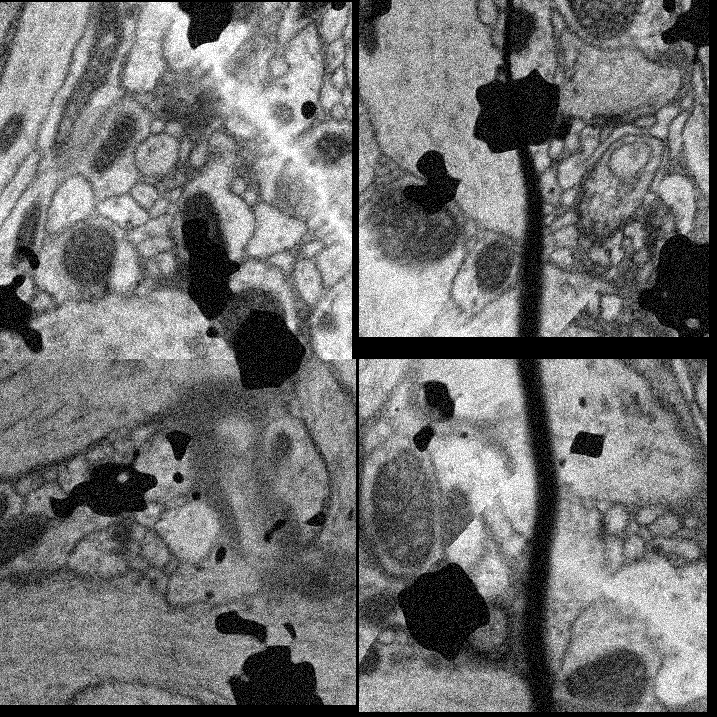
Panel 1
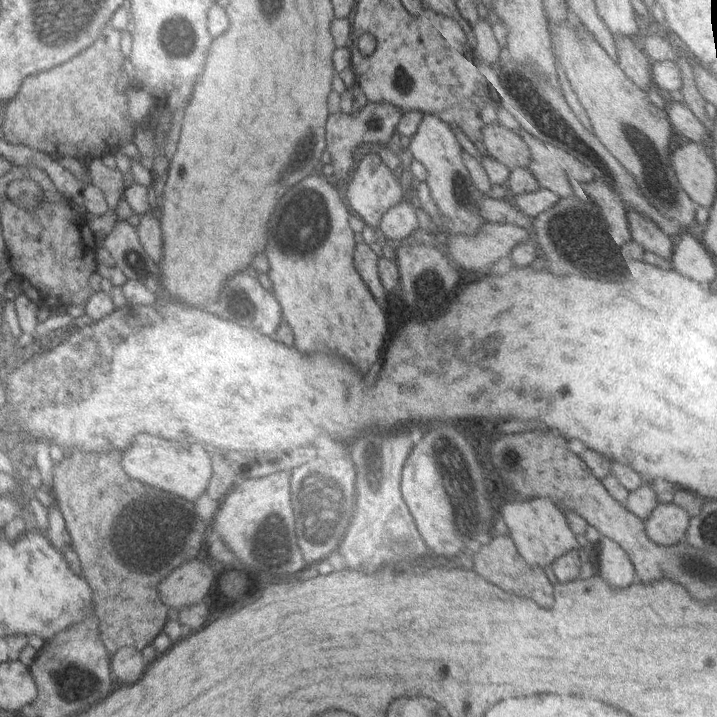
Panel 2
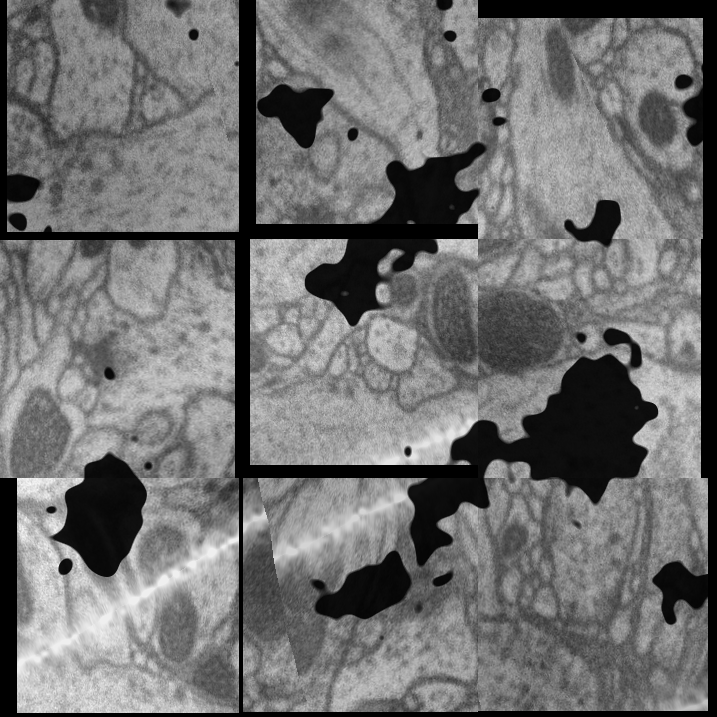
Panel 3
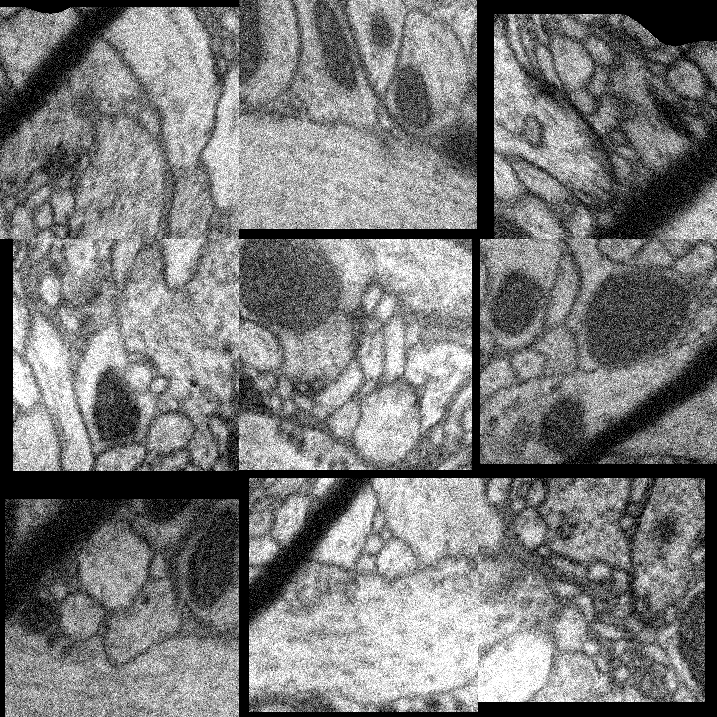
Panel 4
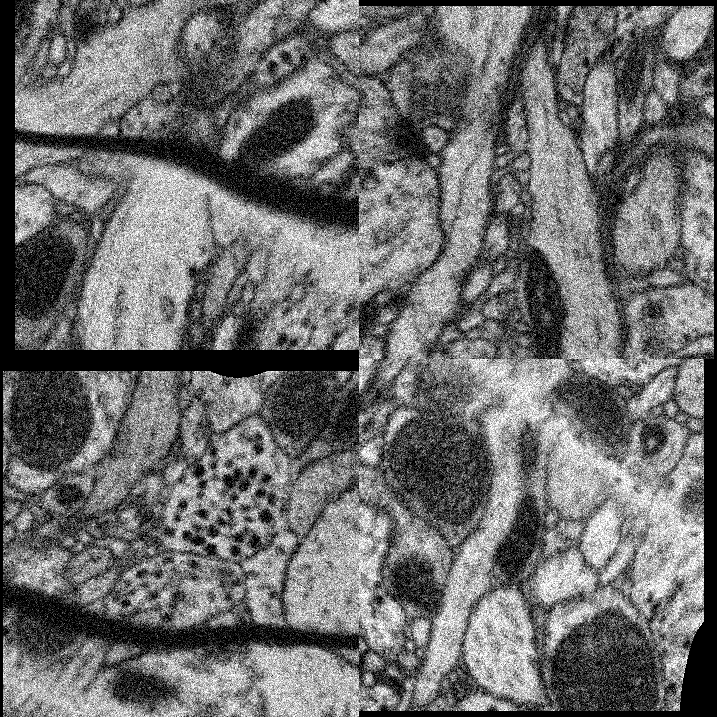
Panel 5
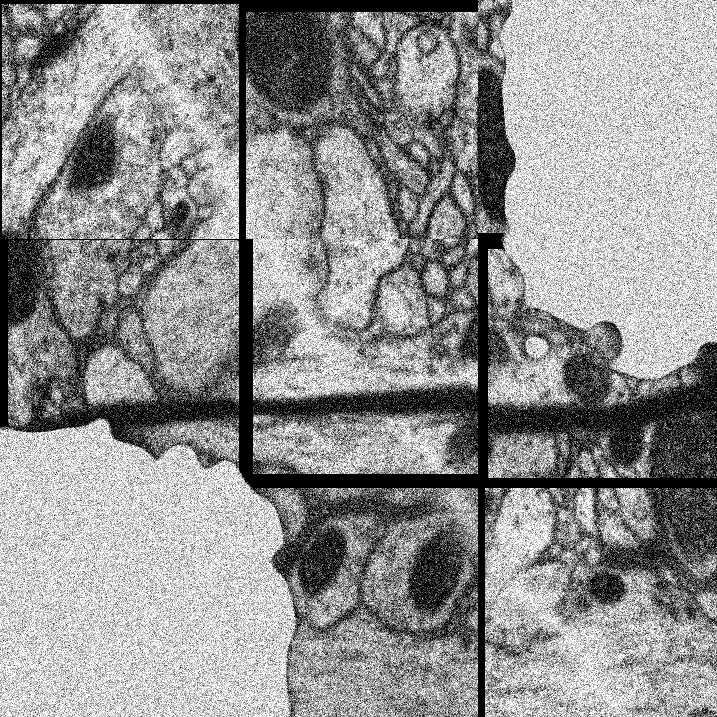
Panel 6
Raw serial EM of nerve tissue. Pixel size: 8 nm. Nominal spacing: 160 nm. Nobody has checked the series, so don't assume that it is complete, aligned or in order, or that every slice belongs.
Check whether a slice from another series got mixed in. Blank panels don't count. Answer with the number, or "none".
5

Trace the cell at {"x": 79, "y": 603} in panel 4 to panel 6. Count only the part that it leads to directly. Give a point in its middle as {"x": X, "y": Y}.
{"x": 541, "y": 588}

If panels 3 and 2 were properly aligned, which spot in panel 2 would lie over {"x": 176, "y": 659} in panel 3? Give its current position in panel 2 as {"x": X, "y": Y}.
{"x": 279, "y": 576}

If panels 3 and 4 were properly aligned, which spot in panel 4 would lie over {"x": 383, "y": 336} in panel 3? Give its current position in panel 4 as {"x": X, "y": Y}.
{"x": 111, "y": 549}

